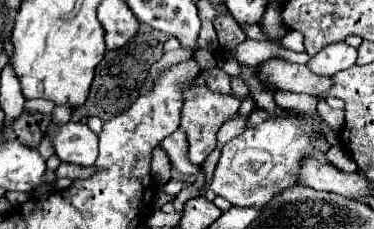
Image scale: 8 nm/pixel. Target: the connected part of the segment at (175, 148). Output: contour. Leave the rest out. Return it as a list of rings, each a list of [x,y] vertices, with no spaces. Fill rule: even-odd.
[[[175,130],[171,136],[167,136],[165,142],[159,144],[171,158],[171,164],[175,170],[179,170],[181,174],[197,174],[199,172],[199,166],[191,164],[187,160],[187,140],[185,140],[185,134],[181,130]]]

